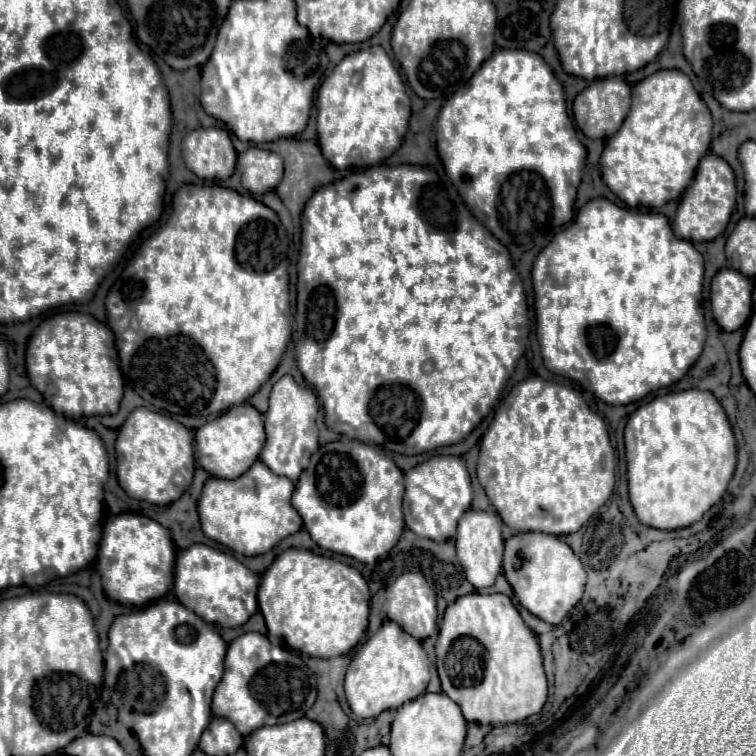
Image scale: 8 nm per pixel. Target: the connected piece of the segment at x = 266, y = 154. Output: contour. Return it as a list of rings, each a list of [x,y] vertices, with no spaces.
[[[250,147],[238,157],[238,169],[242,171],[242,187],[252,195],[262,195],[278,187],[284,175],[282,157],[260,147]]]

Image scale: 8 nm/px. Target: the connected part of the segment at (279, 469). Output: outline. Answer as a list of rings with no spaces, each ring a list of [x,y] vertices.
[[[284,375],[280,381],[274,383],[270,393],[270,409],[264,413],[268,439],[260,455],[260,461],[266,463],[270,471],[274,471],[276,475],[288,477],[294,483],[298,481],[312,453],[318,449],[316,413],[318,413],[318,399],[310,389],[300,387],[290,375]]]

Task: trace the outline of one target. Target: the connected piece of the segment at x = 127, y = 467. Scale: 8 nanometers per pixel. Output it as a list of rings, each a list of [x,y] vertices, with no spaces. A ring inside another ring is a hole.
[[[134,409],[118,431],[116,439],[116,475],[120,487],[132,499],[142,499],[152,505],[170,505],[192,483],[194,475],[194,431],[182,423],[150,411]]]

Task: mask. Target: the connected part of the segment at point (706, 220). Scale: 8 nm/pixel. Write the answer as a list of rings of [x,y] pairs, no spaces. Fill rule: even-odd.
[[[708,153],[702,157],[702,161],[696,169],[694,183],[686,189],[686,193],[680,199],[680,207],[676,211],[672,229],[674,229],[676,237],[692,241],[692,243],[712,241],[724,233],[724,229],[730,221],[734,203],[736,203],[736,185],[734,185],[734,173],[730,169],[730,165],[722,157]]]

